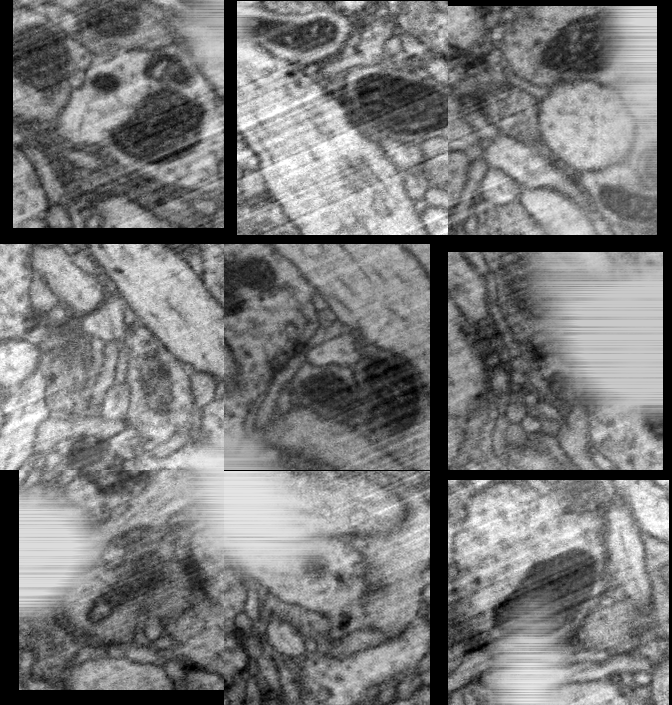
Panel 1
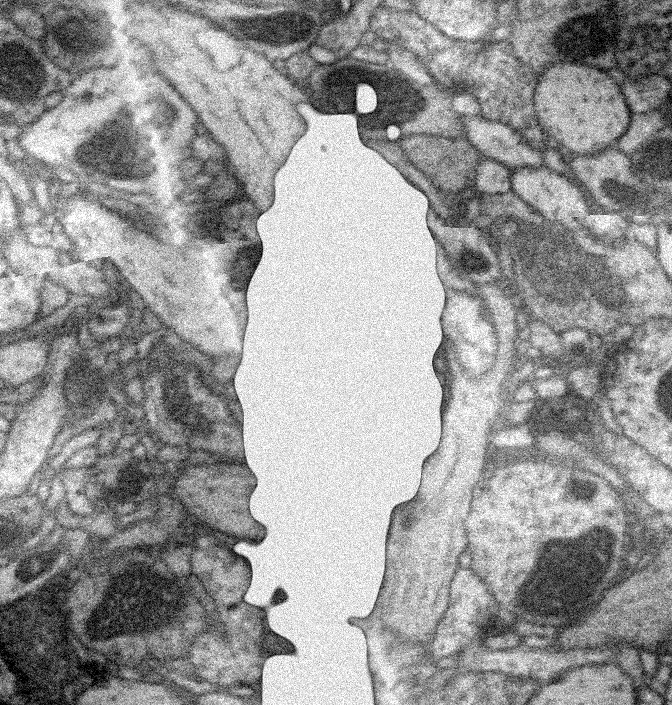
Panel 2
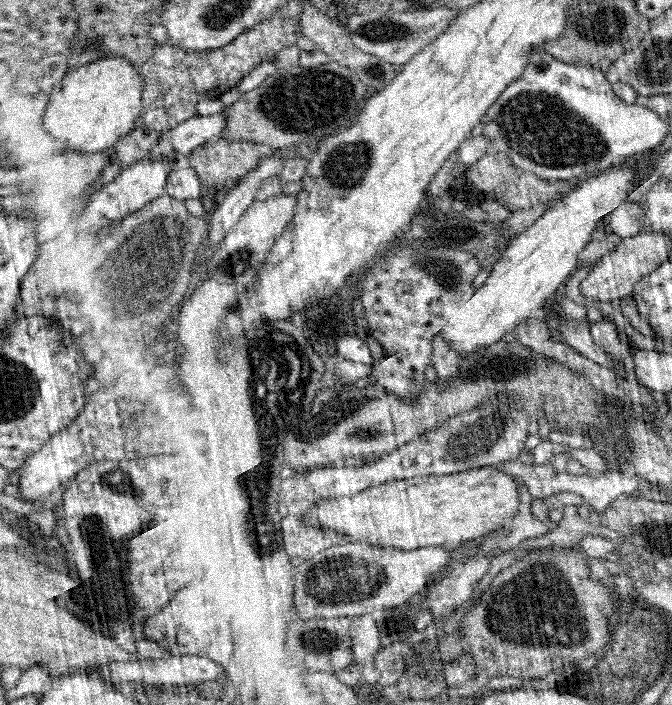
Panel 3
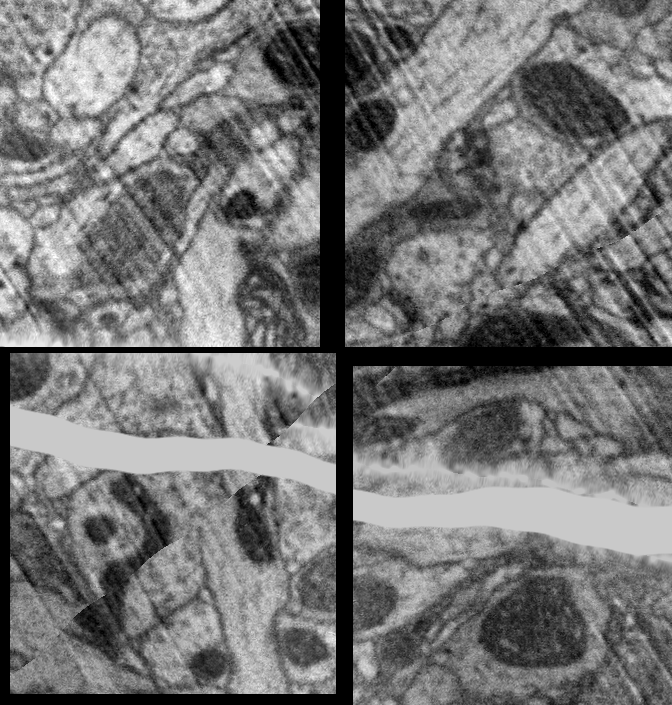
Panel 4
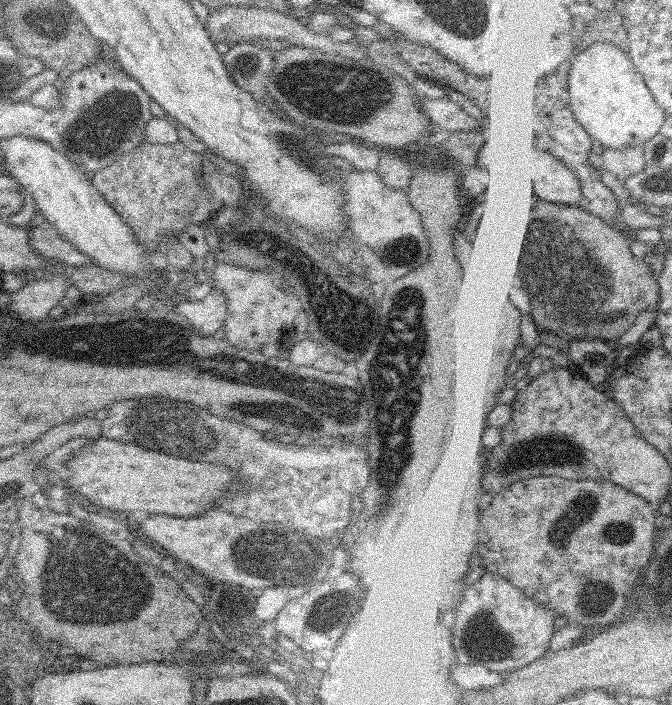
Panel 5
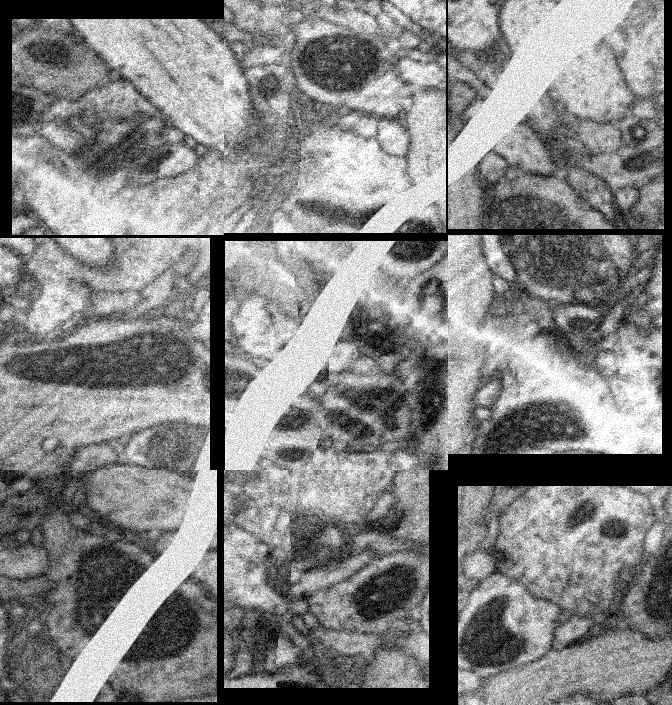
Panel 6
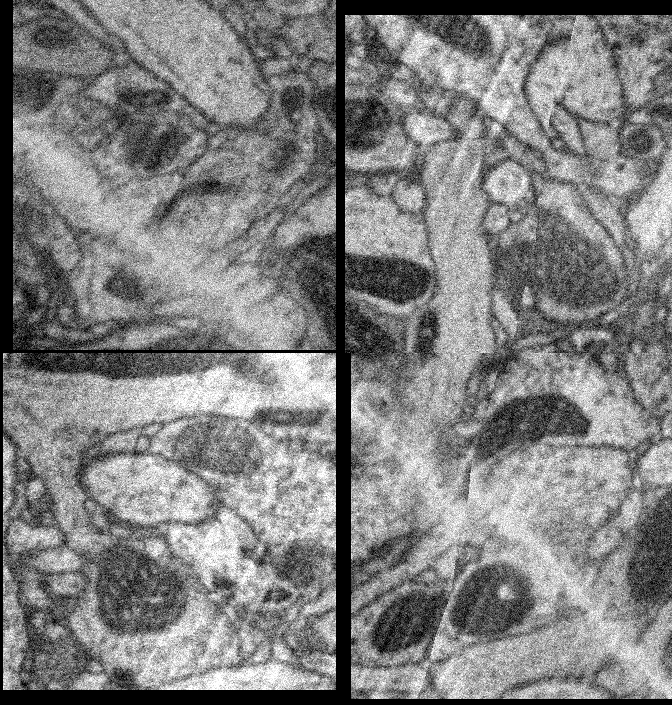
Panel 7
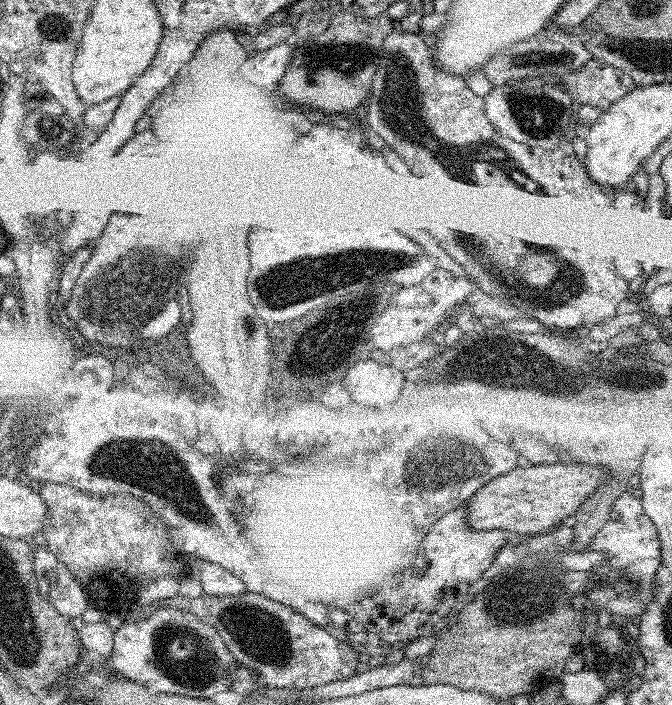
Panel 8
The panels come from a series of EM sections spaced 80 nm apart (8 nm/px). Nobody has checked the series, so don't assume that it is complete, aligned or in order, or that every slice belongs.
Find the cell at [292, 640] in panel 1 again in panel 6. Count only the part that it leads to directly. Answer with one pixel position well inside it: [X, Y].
[319, 578]

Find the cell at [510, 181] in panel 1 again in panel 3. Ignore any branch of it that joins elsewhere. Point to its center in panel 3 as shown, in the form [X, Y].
[181, 184]

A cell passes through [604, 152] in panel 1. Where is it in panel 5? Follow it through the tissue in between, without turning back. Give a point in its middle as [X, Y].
[610, 99]

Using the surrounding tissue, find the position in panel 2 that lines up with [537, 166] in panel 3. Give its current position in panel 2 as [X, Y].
[142, 175]

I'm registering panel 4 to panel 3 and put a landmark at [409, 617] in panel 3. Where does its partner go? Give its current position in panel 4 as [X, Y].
[410, 639]

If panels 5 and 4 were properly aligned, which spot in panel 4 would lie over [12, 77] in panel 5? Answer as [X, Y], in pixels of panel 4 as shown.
[671, 52]

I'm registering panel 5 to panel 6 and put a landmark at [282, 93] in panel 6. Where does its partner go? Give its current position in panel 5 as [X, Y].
[254, 77]

